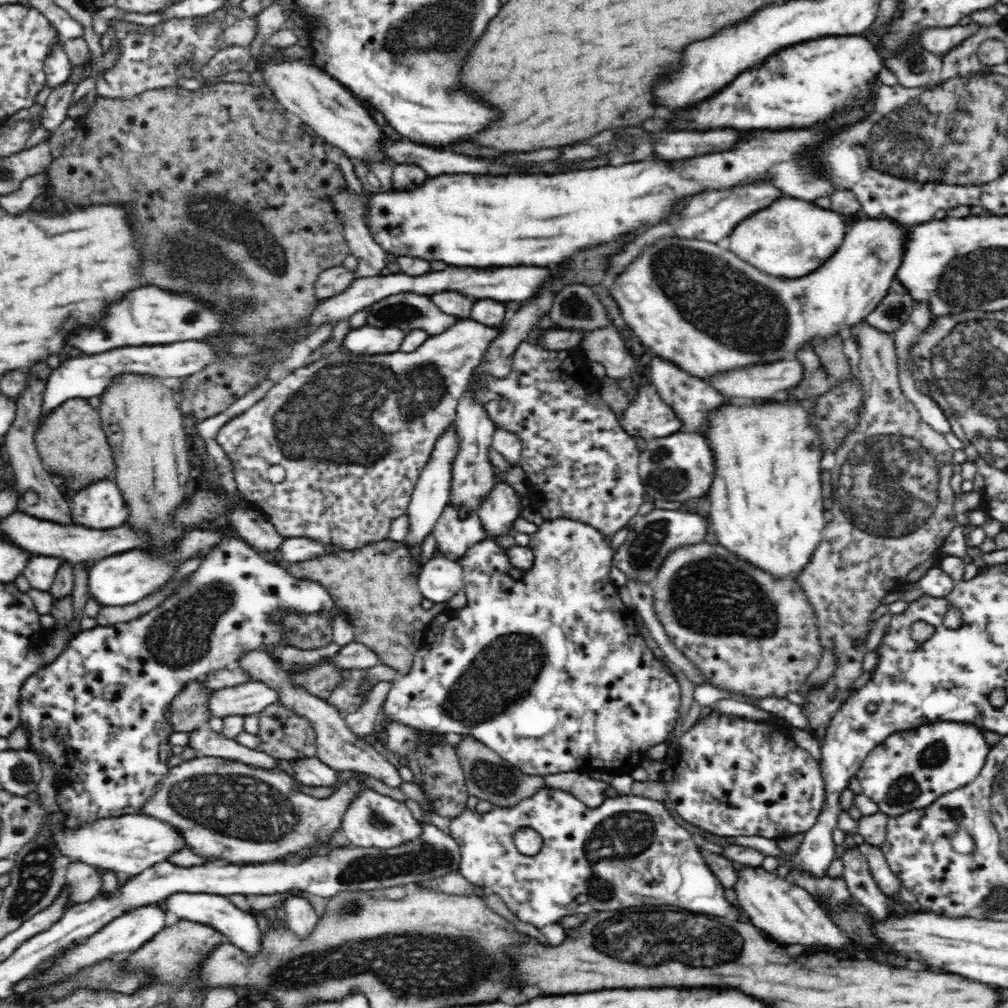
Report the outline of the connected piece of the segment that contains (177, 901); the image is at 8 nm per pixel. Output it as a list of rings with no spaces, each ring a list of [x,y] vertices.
[[[174,894],[168,898],[170,900],[170,910],[178,918],[186,918],[192,922],[202,922],[218,932],[222,932],[236,948],[240,948],[250,956],[256,956],[262,952],[262,932],[260,920],[257,916],[250,916],[244,910],[238,910],[226,896],[212,896],[212,894]]]

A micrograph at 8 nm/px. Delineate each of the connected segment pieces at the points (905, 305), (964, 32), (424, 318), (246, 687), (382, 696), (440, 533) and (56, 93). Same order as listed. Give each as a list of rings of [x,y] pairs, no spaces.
[[[894,280],[888,294],[864,321],[882,332],[892,334],[907,321],[915,303],[907,288],[902,287],[898,280]]]
[[[970,23],[968,25],[948,26],[948,28],[928,28],[922,32],[921,45],[932,54],[948,54],[964,39],[974,34],[982,25]]]
[[[403,292],[387,296],[369,306],[367,311],[369,316],[365,324],[368,326],[376,328],[398,327],[408,329],[410,332],[412,332],[412,329],[422,329],[428,332],[430,337],[444,333],[447,328],[454,326],[459,321],[458,317],[440,312],[430,302],[428,296],[420,296],[420,294],[414,294],[414,292]]]
[[[248,682],[212,691],[207,700],[207,711],[212,717],[257,715],[266,706],[278,701],[278,693],[262,682]]]
[[[394,681],[379,682],[374,688],[373,695],[370,696],[370,701],[365,703],[365,707],[346,715],[345,722],[348,729],[361,738],[372,733],[378,712],[383,706],[383,701],[386,700],[387,693],[390,692],[391,684],[394,684]]]
[[[449,504],[444,507],[438,518],[433,535],[437,550],[454,560],[464,556],[470,546],[486,539],[494,539],[500,547],[508,549],[515,544],[514,538],[510,535],[487,538],[477,511],[462,513]]]
[[[68,82],[51,90],[43,110],[39,113],[40,123],[46,130],[53,132],[67,118],[67,110],[75,87],[76,84]]]

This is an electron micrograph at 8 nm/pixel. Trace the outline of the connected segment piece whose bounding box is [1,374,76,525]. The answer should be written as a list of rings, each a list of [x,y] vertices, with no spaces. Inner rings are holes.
[[[32,374],[28,376],[28,384],[26,390],[16,398],[16,412],[12,424],[9,426],[7,433],[3,436],[2,442],[6,448],[6,454],[9,456],[8,464],[14,470],[14,478],[16,479],[16,491],[18,494],[25,494],[28,498],[24,501],[22,512],[36,517],[40,520],[52,521],[66,525],[73,524],[71,512],[68,510],[65,491],[55,481],[47,466],[39,458],[38,451],[35,450],[35,429],[36,422],[40,420],[42,412],[42,400],[45,392],[45,381]]]

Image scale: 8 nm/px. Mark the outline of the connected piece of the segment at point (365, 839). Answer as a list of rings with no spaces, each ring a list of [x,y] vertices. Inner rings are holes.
[[[372,789],[362,792],[356,799],[353,799],[341,821],[341,829],[353,845],[384,850],[412,842],[416,838],[420,839],[423,828],[424,824],[420,824],[412,816],[405,803]]]

